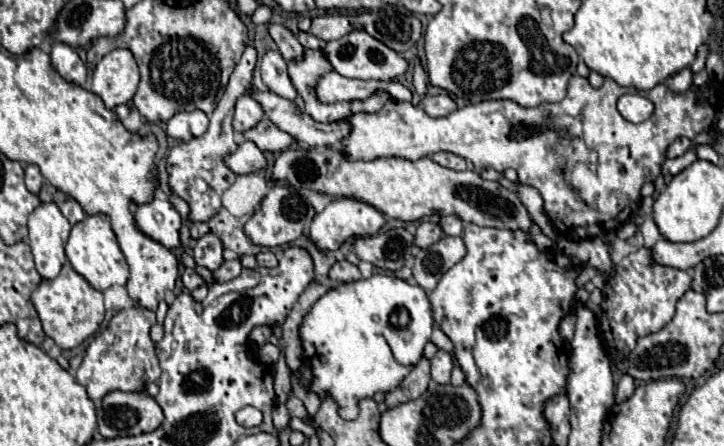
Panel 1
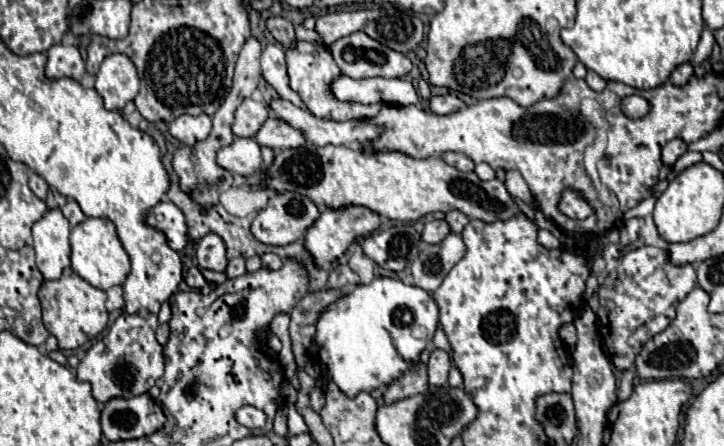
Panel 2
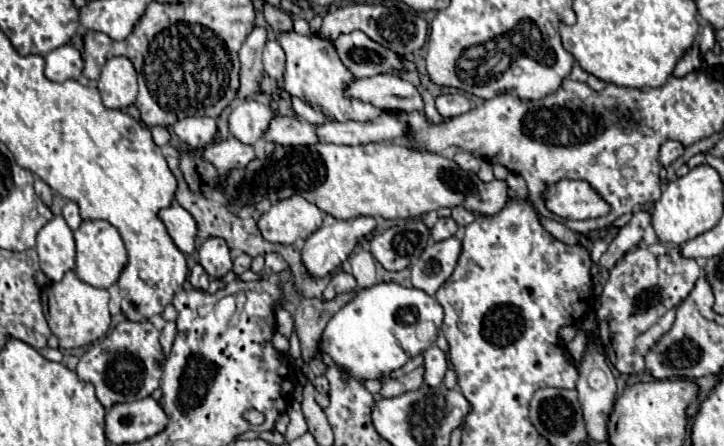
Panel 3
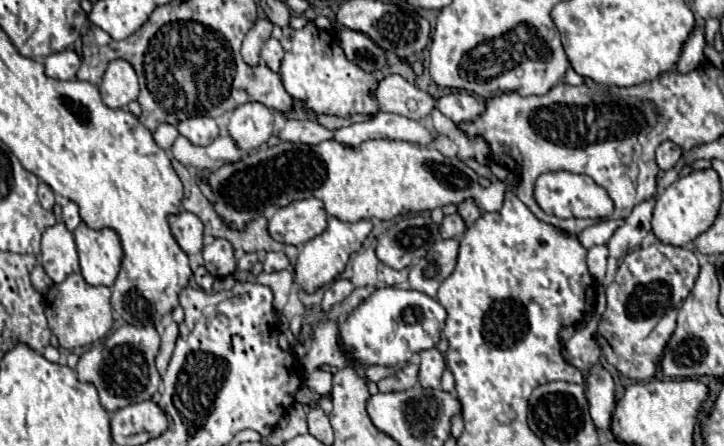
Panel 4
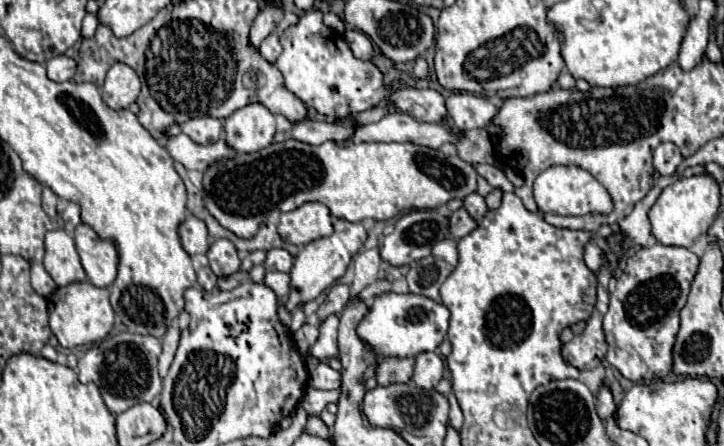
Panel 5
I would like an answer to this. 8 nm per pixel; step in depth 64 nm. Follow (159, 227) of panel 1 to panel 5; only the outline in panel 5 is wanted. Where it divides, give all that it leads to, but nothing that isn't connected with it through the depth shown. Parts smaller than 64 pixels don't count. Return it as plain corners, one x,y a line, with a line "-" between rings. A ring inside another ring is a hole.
188,216
182,224
180,224
180,240
184,250
194,256
194,254
206,254
210,248
208,242
208,228
206,224
196,218
196,216

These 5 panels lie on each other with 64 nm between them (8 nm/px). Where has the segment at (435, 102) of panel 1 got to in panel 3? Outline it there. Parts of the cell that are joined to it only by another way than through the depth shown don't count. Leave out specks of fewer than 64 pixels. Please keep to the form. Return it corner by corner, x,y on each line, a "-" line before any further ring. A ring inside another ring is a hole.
446,94
436,98
436,108
444,118
454,118
464,112
470,112
474,104
464,94

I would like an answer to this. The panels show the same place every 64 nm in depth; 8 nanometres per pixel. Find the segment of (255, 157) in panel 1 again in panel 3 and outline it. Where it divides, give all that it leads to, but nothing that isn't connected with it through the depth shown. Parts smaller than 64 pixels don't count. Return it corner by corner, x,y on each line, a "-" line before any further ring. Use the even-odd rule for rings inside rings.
234,136
222,142
208,144
202,150
202,158
208,160
218,172
228,172
230,168
244,168
250,160
254,160
254,148
248,144
240,144

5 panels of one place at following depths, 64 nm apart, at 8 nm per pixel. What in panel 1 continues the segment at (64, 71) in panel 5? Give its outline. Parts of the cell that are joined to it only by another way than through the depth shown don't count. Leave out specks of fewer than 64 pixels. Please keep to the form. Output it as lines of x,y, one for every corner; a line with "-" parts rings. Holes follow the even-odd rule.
54,42
52,52
50,52
50,64
64,80
80,84
80,86
84,84
88,70
86,70
86,64
80,60
78,52
72,46

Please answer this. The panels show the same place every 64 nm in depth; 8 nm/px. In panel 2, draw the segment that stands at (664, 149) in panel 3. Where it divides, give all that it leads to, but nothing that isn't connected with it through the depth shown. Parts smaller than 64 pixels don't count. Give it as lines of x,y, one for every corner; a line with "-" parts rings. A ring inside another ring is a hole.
670,140
662,148
662,162
664,162
664,166
672,166
682,154
686,154
686,144
682,140

